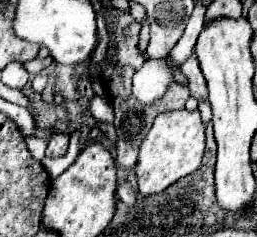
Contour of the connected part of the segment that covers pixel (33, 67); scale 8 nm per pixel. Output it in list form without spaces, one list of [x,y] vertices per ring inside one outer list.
[[[41,48],[41,50],[39,50],[39,54],[37,54],[31,62],[27,62],[27,64],[25,64],[25,70],[27,70],[31,76],[35,76],[35,74],[43,72],[45,68],[49,68],[51,64],[53,64],[53,58],[49,56],[49,52],[47,52],[45,48]]]

